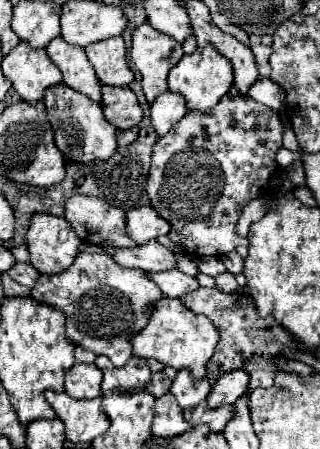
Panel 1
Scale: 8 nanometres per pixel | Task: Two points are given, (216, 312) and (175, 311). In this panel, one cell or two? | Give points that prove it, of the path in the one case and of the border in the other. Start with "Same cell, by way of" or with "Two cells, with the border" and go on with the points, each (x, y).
Two cells, with the border (181, 299), (182, 303), (189, 310), (192, 310), (196, 315), (206, 316), (217, 327), (220, 338), (215, 352)

